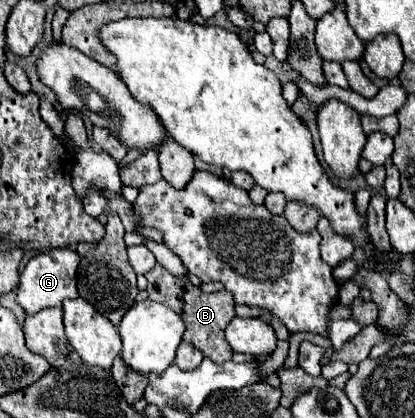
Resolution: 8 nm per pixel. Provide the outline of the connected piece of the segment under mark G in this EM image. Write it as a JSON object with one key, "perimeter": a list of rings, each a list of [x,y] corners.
{"perimeter":[[[55,248],[55,250],[33,256],[27,262],[25,270],[21,272],[21,282],[17,288],[17,304],[25,310],[27,316],[33,316],[39,310],[55,308],[55,306],[61,306],[63,300],[75,298],[77,296],[77,282],[75,282],[77,266],[79,266],[79,256],[75,256],[75,250],[69,250],[69,248]]]}

